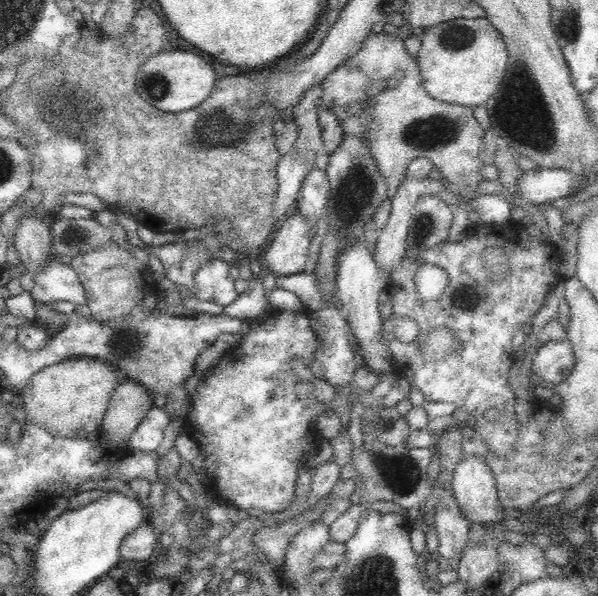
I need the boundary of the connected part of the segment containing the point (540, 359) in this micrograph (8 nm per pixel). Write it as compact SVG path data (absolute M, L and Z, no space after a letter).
M567 340L546 342L532 356L531 373L556 385L571 374L574 362L572 344Z

